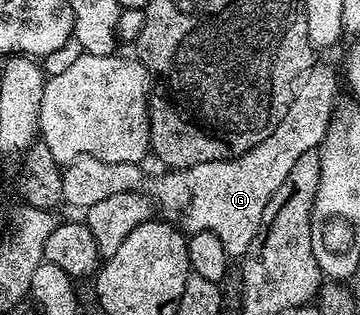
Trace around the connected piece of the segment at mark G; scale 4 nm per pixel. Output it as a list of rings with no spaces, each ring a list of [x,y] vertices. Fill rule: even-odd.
[[[316,62],[307,71],[307,75],[299,81],[295,89],[295,97],[281,122],[277,122],[277,130],[265,138],[257,146],[253,146],[245,154],[235,156],[232,160],[218,160],[217,162],[201,162],[192,168],[180,168],[178,170],[164,171],[164,176],[159,176],[155,180],[155,196],[153,204],[158,215],[169,224],[174,224],[176,228],[184,233],[192,232],[212,232],[221,238],[221,246],[225,246],[228,257],[242,258],[247,255],[249,246],[253,238],[257,238],[257,230],[263,221],[265,206],[269,206],[269,198],[277,194],[277,186],[285,182],[285,177],[289,170],[301,158],[301,154],[313,152],[322,144],[327,127],[331,125],[333,111],[336,109],[335,95],[341,88],[341,80],[335,77],[335,72],[329,65],[323,62]]]

